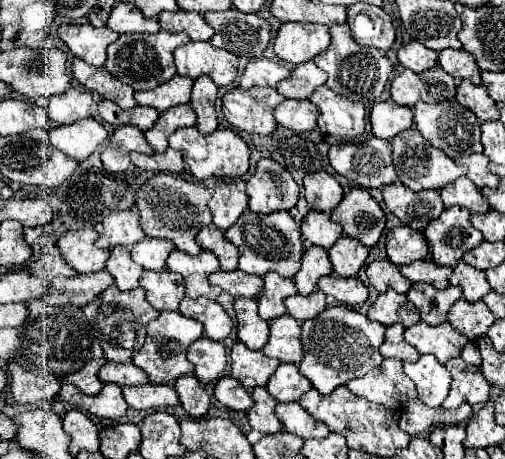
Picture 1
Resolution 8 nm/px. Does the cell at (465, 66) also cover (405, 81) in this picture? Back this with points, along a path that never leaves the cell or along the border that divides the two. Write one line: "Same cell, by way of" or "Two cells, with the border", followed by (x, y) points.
Two cells, with the border (437, 65), (440, 65), (440, 68), (442, 68), (444, 72), (447, 72), (448, 74), (450, 74), (450, 76), (453, 76), (455, 79), (458, 80)

